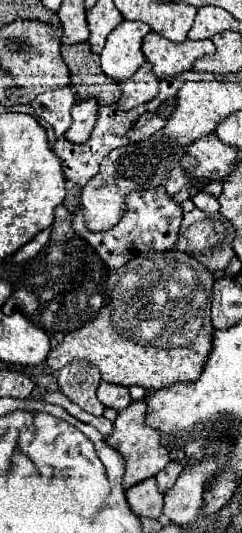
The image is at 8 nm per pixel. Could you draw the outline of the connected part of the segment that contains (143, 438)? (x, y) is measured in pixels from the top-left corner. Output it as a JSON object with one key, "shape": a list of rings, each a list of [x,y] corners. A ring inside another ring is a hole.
{"shape":[[[144,400],[132,402],[128,408],[118,412],[118,418],[114,420],[114,430],[110,436],[106,436],[106,444],[110,448],[118,450],[126,462],[126,474],[122,480],[124,488],[130,488],[146,478],[156,476],[156,472],[162,470],[170,462],[170,458],[168,458],[170,450],[160,446],[160,432],[154,428],[148,428],[144,424],[144,416],[146,416],[146,402]]]}

